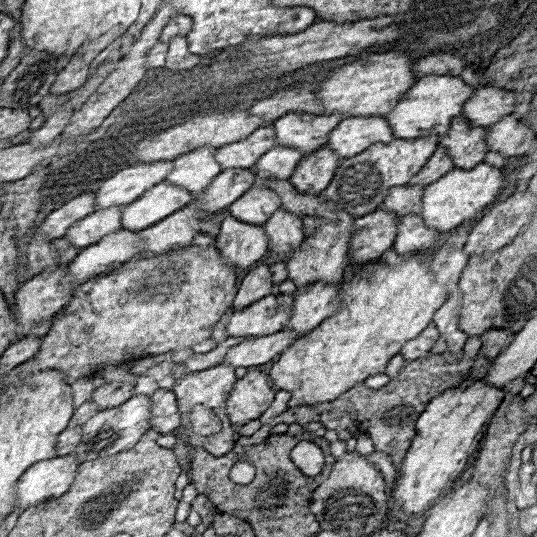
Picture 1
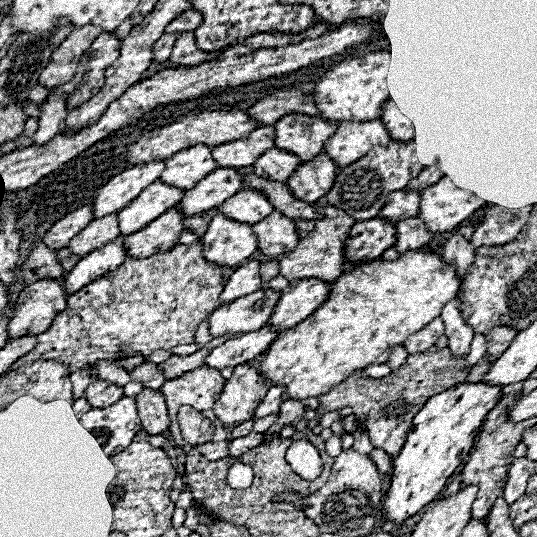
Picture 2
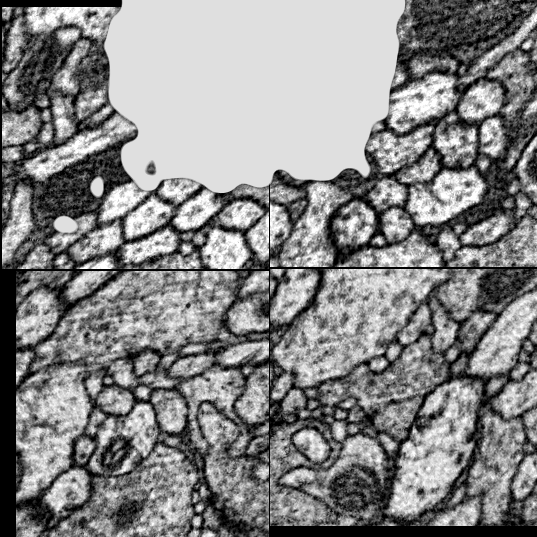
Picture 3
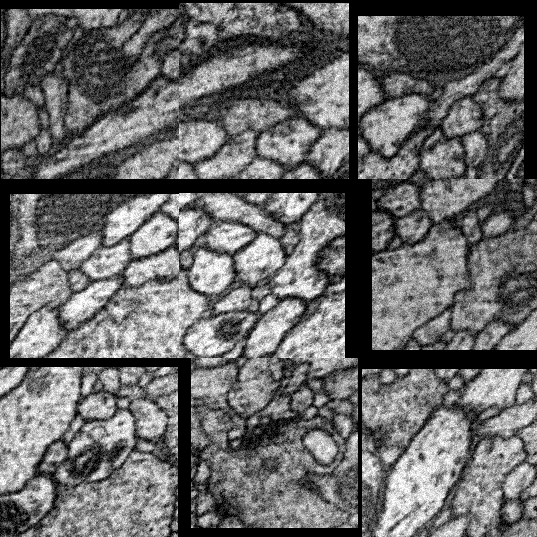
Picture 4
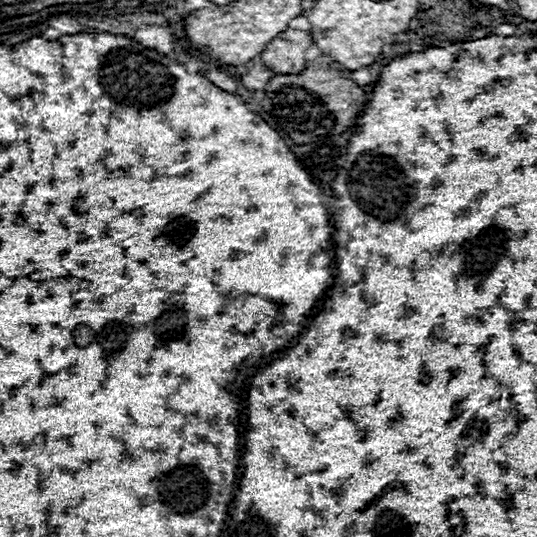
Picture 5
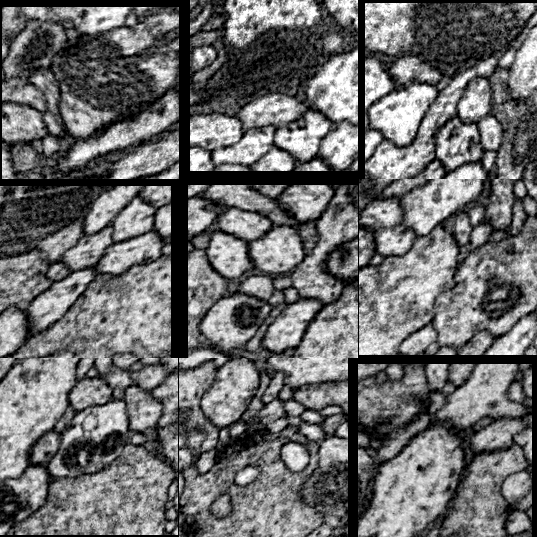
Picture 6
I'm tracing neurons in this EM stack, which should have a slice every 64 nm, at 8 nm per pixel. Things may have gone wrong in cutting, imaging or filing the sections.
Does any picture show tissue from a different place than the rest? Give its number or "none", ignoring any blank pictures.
5

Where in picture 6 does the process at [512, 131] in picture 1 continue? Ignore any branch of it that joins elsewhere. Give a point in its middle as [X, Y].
[491, 129]

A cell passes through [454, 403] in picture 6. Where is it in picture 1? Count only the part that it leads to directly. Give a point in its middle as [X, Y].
[522, 356]

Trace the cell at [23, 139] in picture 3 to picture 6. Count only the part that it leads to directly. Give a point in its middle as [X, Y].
[18, 123]

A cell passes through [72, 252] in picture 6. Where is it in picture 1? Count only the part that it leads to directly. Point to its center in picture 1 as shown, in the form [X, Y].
[87, 230]

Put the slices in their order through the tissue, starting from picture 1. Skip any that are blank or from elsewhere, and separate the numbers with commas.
1, 2, 3, 4, 6

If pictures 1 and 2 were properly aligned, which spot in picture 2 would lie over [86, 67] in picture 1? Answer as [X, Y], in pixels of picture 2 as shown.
[77, 58]

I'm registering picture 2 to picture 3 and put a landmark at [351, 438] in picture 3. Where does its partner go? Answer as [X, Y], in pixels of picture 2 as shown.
[343, 452]

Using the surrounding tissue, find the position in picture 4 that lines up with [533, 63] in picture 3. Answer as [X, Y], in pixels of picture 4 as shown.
[514, 85]

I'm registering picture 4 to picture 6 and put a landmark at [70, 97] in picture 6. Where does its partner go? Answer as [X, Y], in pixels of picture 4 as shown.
[73, 93]

